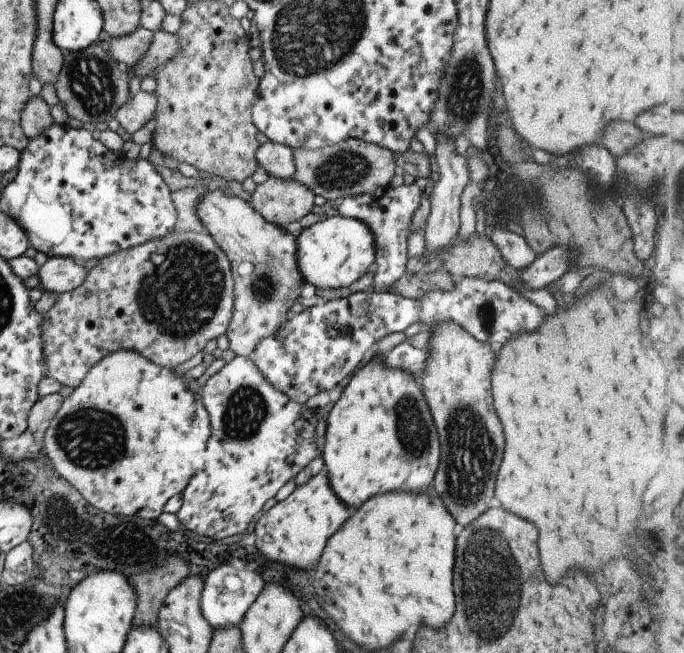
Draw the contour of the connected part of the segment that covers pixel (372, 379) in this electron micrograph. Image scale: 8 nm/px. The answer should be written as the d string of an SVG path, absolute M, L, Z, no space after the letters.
M368 357L359 364L349 381L344 386L340 398L334 402L325 420L325 445L321 456L328 483L337 495L351 510L363 504L367 498L383 492L405 490L405 492L421 492L431 484L439 462L439 442L435 434L435 426L431 422L429 408L423 400L423 394L409 370L391 368L383 364L382 358Z

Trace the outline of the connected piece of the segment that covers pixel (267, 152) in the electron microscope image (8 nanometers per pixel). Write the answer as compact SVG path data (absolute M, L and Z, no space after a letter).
M267 141L255 149L256 163L269 177L291 179L294 171L292 148Z

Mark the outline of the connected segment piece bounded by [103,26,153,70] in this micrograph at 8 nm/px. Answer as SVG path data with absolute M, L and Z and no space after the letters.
M139 26L125 36L111 37L103 45L125 70L130 70L141 57L145 57L152 36L153 33L150 30Z

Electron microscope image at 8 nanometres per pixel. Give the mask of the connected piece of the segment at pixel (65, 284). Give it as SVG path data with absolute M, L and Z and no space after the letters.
M49 257L38 266L35 277L41 292L47 291L60 295L77 288L85 275L86 271L82 263L67 257Z

